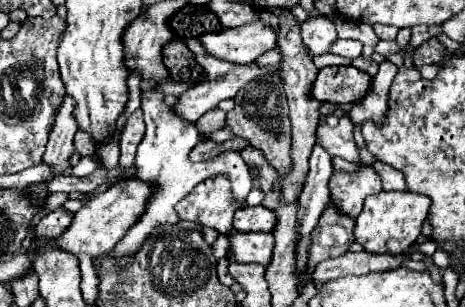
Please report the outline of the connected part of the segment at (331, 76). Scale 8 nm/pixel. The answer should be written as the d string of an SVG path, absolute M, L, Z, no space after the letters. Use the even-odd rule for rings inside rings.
M324 67L312 87L312 97L330 103L354 103L372 89L372 77L356 67Z

